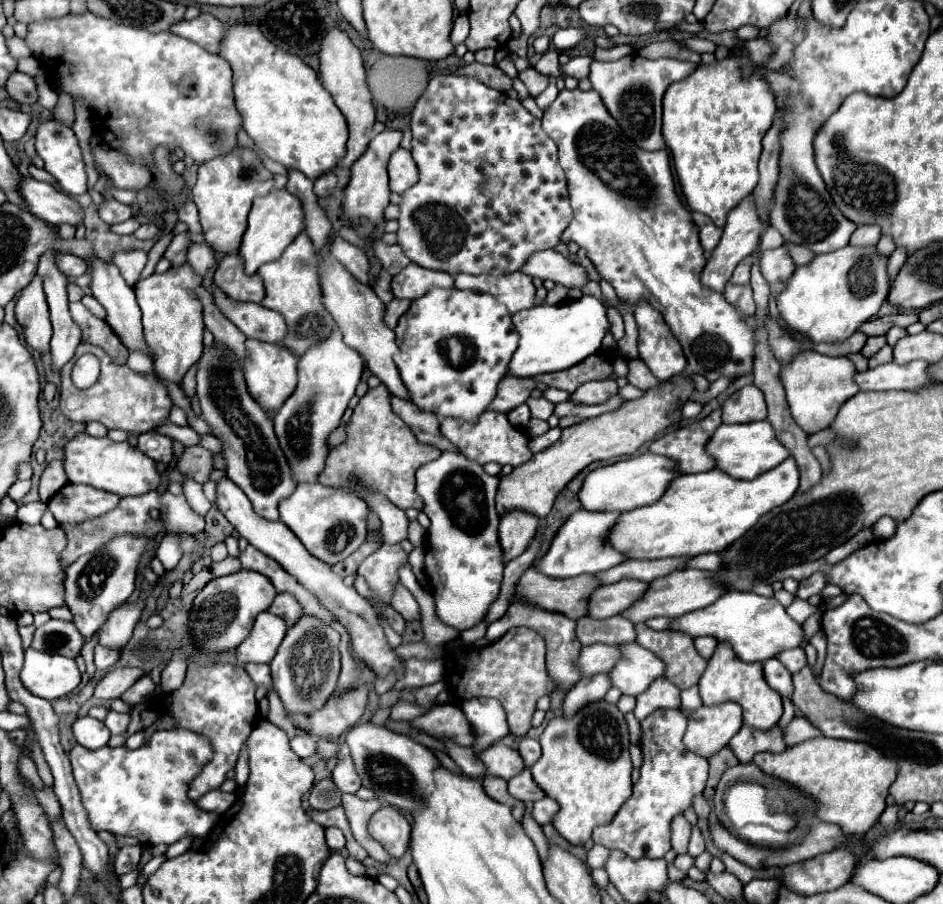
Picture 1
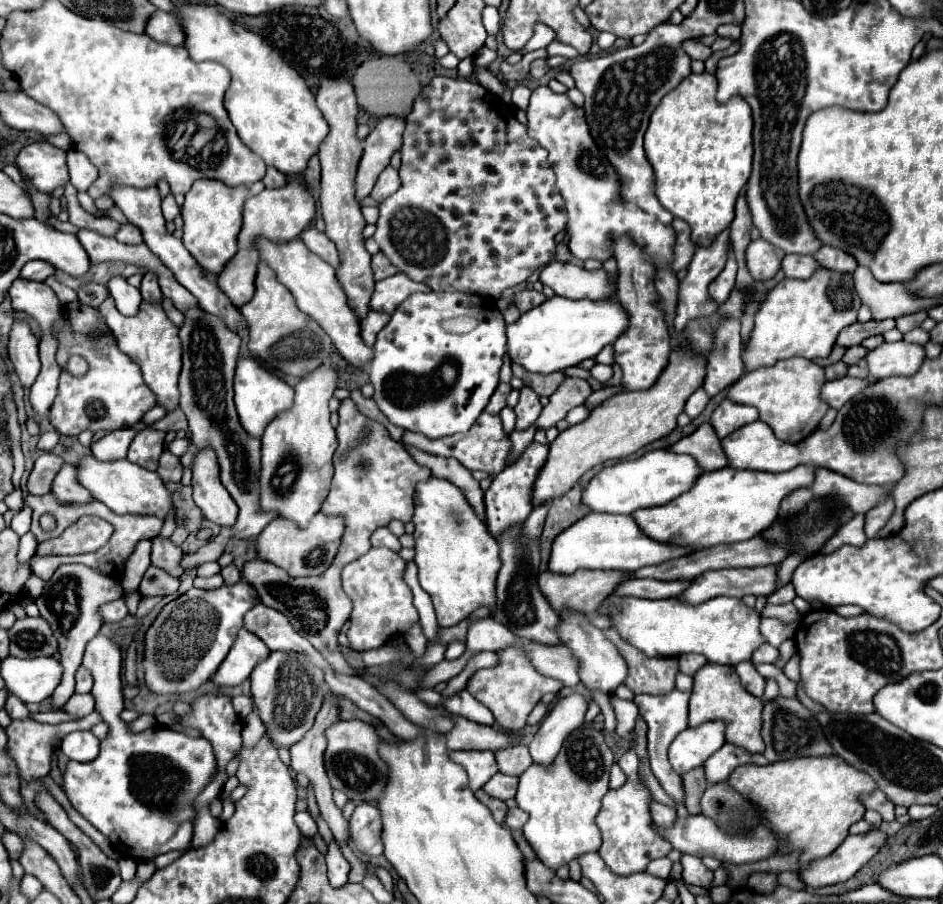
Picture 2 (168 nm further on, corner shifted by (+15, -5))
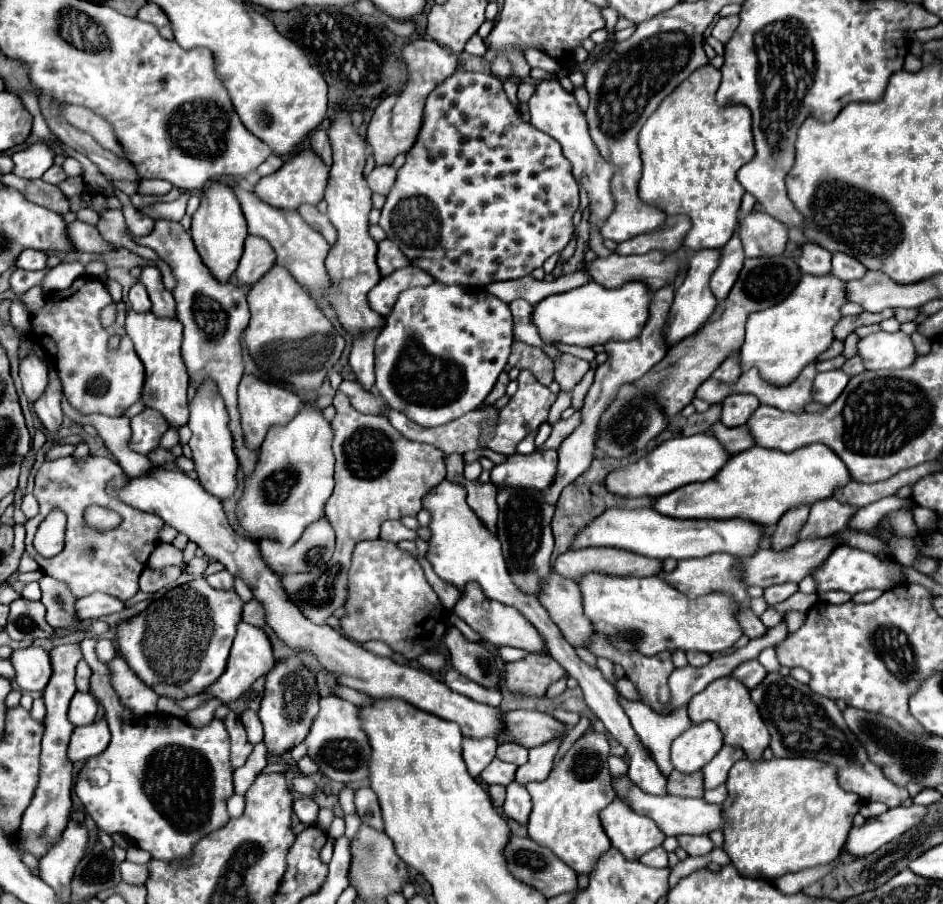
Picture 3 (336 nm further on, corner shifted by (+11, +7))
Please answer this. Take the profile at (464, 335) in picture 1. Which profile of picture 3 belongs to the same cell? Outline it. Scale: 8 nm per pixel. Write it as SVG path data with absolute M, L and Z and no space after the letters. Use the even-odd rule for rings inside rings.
M433 282L431 286L425 288L413 288L413 290L405 290L399 300L395 302L391 314L385 318L385 328L379 332L377 342L375 342L375 374L377 374L377 388L381 392L381 396L385 398L385 402L405 414L409 420L421 424L421 426L441 426L447 424L471 410L475 410L479 404L483 404L485 396L491 392L491 388L497 382L497 376L503 372L507 358L511 354L511 344L513 344L513 318L509 314L509 306L505 302L501 302L497 296L489 296L485 294L483 288L465 288L465 286L445 286L439 282Z

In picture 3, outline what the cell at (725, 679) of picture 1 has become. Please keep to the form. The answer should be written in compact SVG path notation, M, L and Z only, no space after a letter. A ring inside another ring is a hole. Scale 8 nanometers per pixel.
M731 676L719 678L715 682L711 682L703 692L699 692L691 702L689 702L689 718L693 724L701 724L701 722L715 722L719 726L719 730L723 732L723 742L727 746L737 746L745 752L745 758L751 762L761 760L765 748L769 746L769 732L765 722L759 716L757 706L753 706L751 698L749 698L749 690L745 686L741 686L741 682L737 682Z

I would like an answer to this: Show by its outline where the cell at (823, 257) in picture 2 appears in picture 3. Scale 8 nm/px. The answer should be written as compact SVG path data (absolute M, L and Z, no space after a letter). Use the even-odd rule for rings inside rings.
M833 254L833 274L843 282L851 282L865 276L865 266L847 254Z

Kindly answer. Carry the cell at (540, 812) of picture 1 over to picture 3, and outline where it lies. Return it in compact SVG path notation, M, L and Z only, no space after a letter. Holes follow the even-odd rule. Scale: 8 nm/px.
M513 780L507 786L507 798L503 804L503 812L507 818L517 820L519 824L527 824L529 814L531 814L531 796L529 796L525 784L519 784Z

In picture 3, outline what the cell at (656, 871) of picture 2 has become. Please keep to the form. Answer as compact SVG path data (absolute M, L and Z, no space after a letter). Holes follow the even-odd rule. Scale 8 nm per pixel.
M657 846L653 850L649 850L647 854L643 854L639 858L645 866L653 866L653 868L665 868L667 866L667 852L663 850L663 846Z

